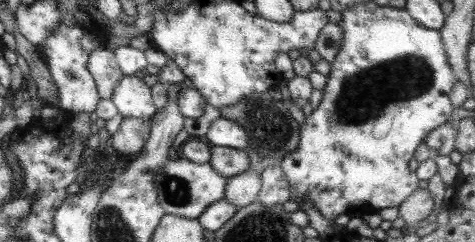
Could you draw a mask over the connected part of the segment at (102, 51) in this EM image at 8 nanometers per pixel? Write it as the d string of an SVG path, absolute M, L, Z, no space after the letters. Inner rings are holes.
M103 47L94 49L87 58L87 72L93 77L99 98L111 98L113 89L122 76L113 51Z

